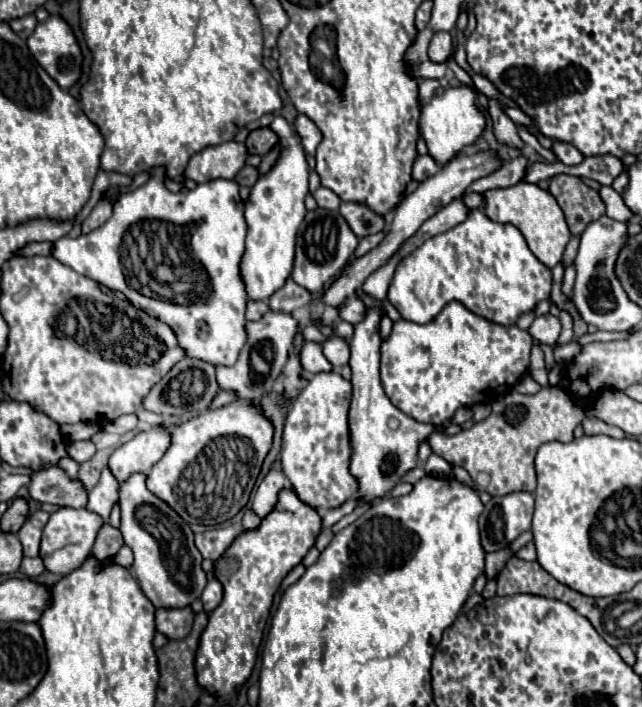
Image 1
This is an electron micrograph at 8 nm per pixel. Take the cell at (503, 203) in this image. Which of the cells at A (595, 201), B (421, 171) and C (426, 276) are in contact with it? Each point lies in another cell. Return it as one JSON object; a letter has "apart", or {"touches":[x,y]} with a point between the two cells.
{"A":{"touches":[561,210]},"B":"apart","C":{"touches":[522,236]}}

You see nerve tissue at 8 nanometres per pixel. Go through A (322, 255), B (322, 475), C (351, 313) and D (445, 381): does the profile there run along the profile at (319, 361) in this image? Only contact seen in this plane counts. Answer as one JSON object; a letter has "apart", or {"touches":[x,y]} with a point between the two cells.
{"A":"apart","B":{"touches":[321,372]},"C":"apart","D":"apart"}

